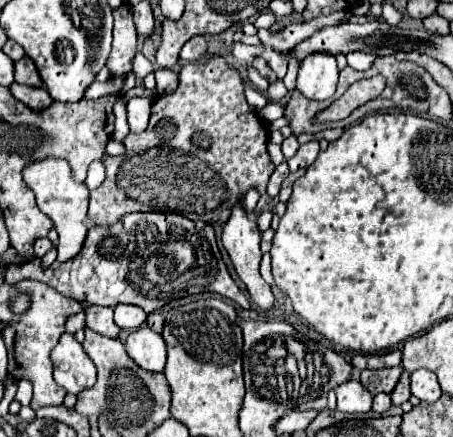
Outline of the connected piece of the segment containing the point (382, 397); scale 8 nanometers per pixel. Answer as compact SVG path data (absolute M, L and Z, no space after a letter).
M378 393L376 397L374 397L374 405L372 405L372 411L376 411L376 413L384 413L384 411L388 411L390 409L390 395L388 393Z

